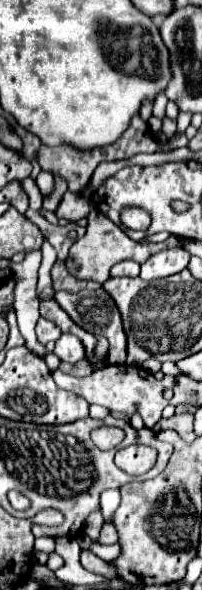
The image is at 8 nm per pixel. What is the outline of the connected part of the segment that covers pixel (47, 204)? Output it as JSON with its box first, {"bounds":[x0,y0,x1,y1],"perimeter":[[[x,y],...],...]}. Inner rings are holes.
{"bounds":[42,178,66,212],"perimeter":[[[56,178],[56,190],[54,190],[54,194],[52,194],[50,198],[44,198],[44,204],[42,204],[42,208],[44,208],[44,210],[50,210],[50,212],[54,212],[64,192],[66,192],[66,190],[64,190],[64,182],[60,182],[60,178]]]}

